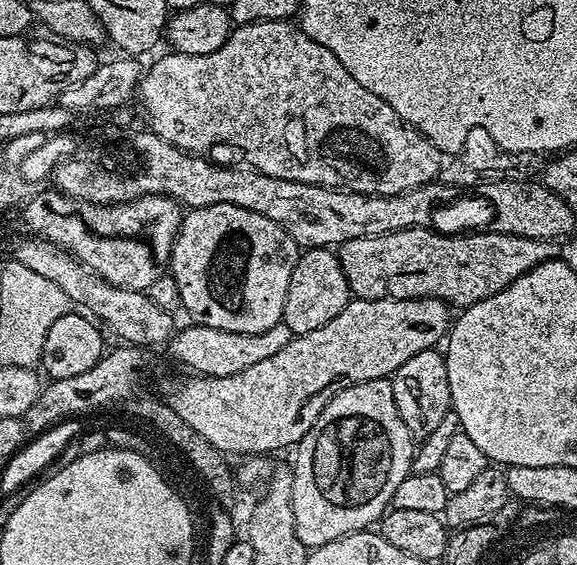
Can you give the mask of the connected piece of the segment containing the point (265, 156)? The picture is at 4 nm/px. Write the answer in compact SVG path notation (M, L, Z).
M288 19L251 21L249 25L236 25L226 39L226 43L222 43L222 47L218 47L218 51L210 51L210 55L186 55L168 51L165 57L158 58L149 69L147 66L146 72L140 79L138 101L144 104L144 113L148 116L149 123L152 124L149 125L151 132L158 134L166 143L184 149L188 153L204 155L209 152L207 149L215 141L221 141L224 145L233 145L248 160L245 162L251 168L256 169L259 173L274 175L274 179L290 179L298 183L324 185L328 189L346 189L350 193L389 197L417 189L423 185L433 184L439 178L440 166L446 160L445 154L440 152L438 146L430 139L423 137L418 130L407 125L398 115L398 111L394 111L394 107L390 107L390 103L386 103L381 97L374 95L374 91L366 91L366 87L362 87L362 83L358 83L358 79L354 79L354 75L350 75L350 71L346 71L346 67L342 67L342 63L338 59L338 55L334 55L334 51L330 51L326 47L322 47L322 43L310 39L310 35L306 35L299 24Z

